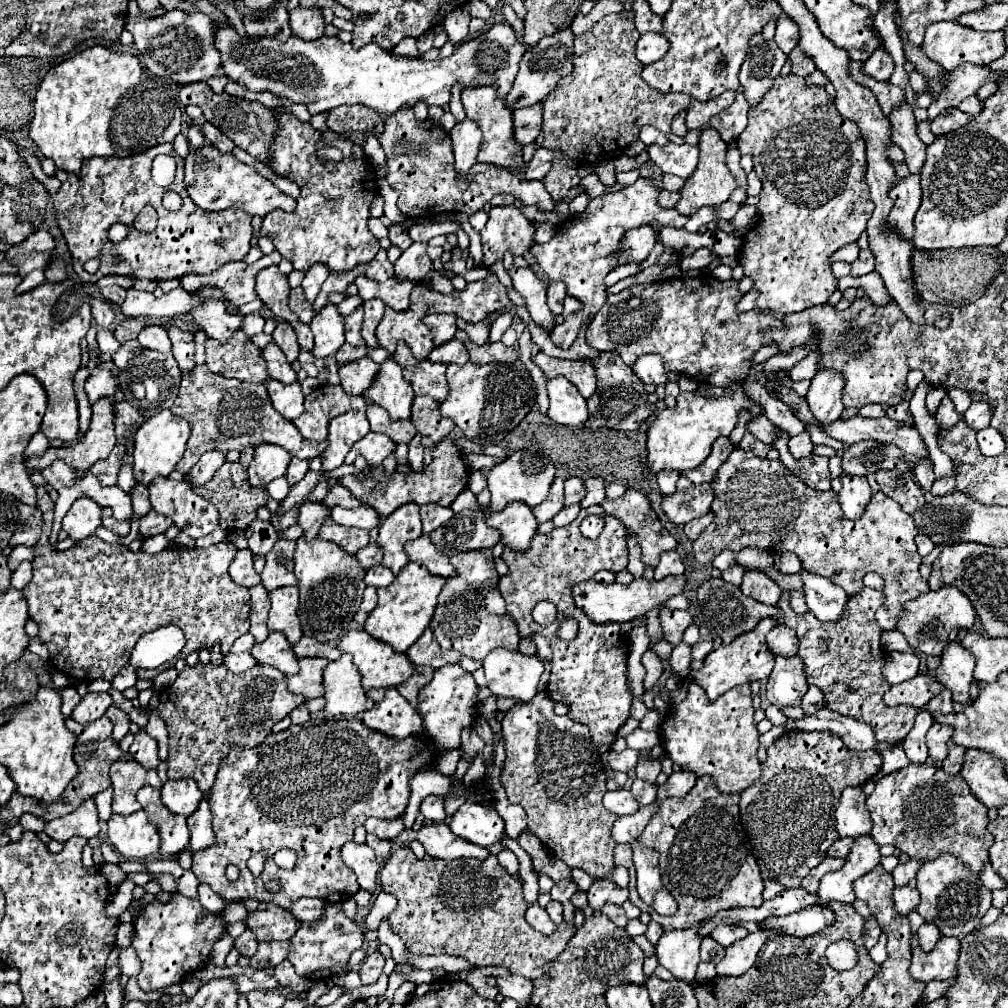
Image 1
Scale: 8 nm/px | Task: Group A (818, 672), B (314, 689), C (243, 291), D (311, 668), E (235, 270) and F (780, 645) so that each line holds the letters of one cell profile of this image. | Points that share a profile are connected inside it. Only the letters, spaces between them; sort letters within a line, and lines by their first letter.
A
B D
C E
F

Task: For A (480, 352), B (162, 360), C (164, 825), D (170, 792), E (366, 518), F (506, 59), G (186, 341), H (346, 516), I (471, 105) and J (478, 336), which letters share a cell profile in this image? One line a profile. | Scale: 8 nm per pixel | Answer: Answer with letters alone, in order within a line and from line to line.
A
B
C
D
E H
F
G
I
J

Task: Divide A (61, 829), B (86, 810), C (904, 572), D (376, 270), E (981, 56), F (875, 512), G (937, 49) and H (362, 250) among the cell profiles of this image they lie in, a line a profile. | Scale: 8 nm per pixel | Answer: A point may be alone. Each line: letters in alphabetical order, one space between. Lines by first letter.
A B
C F
D
E G
H

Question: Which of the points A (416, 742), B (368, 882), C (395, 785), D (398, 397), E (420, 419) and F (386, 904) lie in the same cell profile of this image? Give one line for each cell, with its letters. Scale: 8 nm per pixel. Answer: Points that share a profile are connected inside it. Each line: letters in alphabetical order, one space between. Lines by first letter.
A C
B
D
E
F

